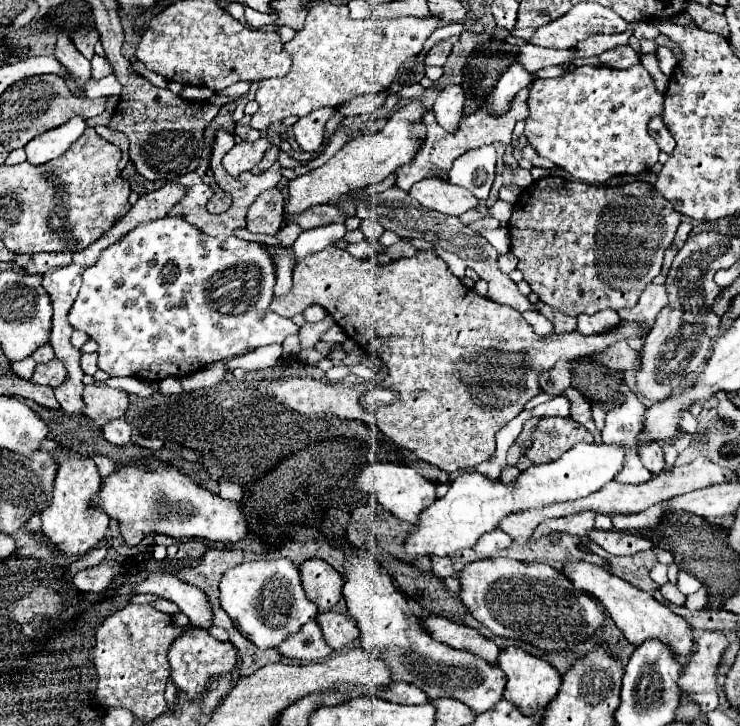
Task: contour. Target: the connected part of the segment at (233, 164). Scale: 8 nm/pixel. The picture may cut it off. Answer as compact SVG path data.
M260 137L258 141L254 143L248 143L248 141L242 141L242 143L236 143L232 147L230 153L226 153L224 157L224 169L230 173L230 175L238 175L242 171L250 171L262 157L264 157L264 151L270 147L270 139L266 137Z

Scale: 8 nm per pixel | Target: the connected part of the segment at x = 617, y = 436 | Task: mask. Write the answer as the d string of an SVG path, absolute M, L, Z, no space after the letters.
M624 381L620 389L626 395L626 401L606 415L602 441L626 443L626 447L630 447L630 443L634 443L634 435L638 435L638 427L642 427L642 411L646 411L646 407L640 403L636 393Z

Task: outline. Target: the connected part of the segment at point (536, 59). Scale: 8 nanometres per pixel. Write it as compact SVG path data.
M522 45L520 51L516 53L516 61L530 73L534 75L538 69L544 69L548 65L564 65L566 61L574 59L576 49L566 49L566 51L556 51L556 49L546 49L546 47L536 47L536 45Z

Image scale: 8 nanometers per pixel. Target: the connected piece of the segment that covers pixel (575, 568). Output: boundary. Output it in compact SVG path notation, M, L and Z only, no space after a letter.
M566 561L562 567L562 573L566 575L566 579L570 579L570 583L578 591L600 601L604 611L614 619L616 627L624 633L624 637L632 645L638 645L650 637L656 637L674 651L674 657L678 659L680 665L686 665L686 659L690 659L690 651L694 649L692 627L686 623L686 619L674 615L672 611L668 611L666 605L658 603L650 593L632 587L628 581L622 581L620 577L614 577L600 565L592 565L586 561Z

